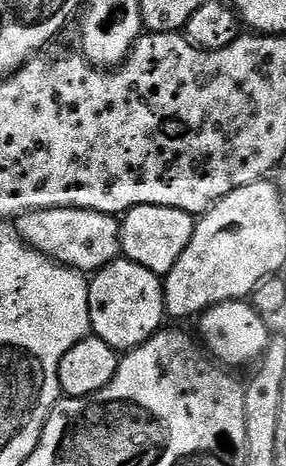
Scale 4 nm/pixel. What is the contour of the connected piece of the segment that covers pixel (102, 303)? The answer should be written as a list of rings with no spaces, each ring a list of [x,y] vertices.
[[[118,258],[105,268],[99,269],[89,280],[89,323],[92,335],[97,336],[107,346],[111,346],[119,354],[133,351],[141,344],[146,344],[155,333],[162,331],[164,320],[167,320],[165,310],[165,286],[162,277],[156,276],[147,266],[139,266],[135,262]]]

